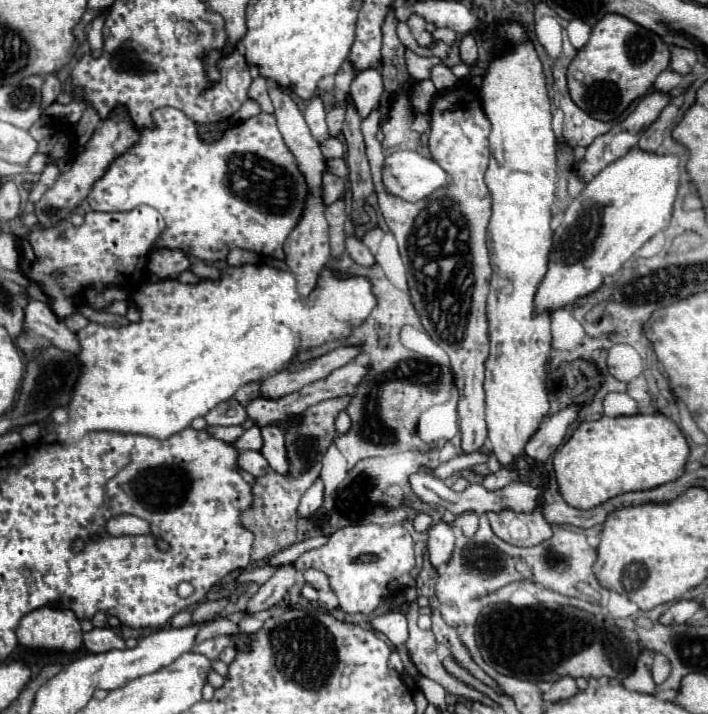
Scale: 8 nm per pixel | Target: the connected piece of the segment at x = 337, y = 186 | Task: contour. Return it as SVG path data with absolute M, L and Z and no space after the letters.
M323 172L323 192L321 192L321 200L325 206L333 204L337 198L341 198L345 192L345 184L343 178L331 174L331 172Z

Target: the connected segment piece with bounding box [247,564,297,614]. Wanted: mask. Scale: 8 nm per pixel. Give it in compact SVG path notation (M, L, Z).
M285 564L283 568L279 568L261 588L259 592L249 600L247 604L247 612L255 614L261 610L269 610L273 608L277 602L283 600L283 596L287 594L287 590L295 584L295 576L297 576L297 568L291 564Z

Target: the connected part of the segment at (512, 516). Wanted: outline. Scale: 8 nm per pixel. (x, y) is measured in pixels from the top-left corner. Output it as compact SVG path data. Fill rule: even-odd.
M541 504L529 514L505 508L499 512L489 512L487 516L493 532L513 546L535 546L553 536L551 524L543 516Z

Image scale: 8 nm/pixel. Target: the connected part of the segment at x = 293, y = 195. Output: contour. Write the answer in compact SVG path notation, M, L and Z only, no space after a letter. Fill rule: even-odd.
M177 108L153 110L155 128L141 128L139 140L121 156L117 156L107 172L93 184L87 202L99 212L127 212L135 206L147 204L161 212L167 230L155 246L179 248L189 256L207 262L225 260L231 248L243 248L285 260L283 242L297 226L307 204L307 182L301 174L295 156L283 142L277 120L271 114L257 114L233 128L221 140L205 144L195 132L195 124Z

